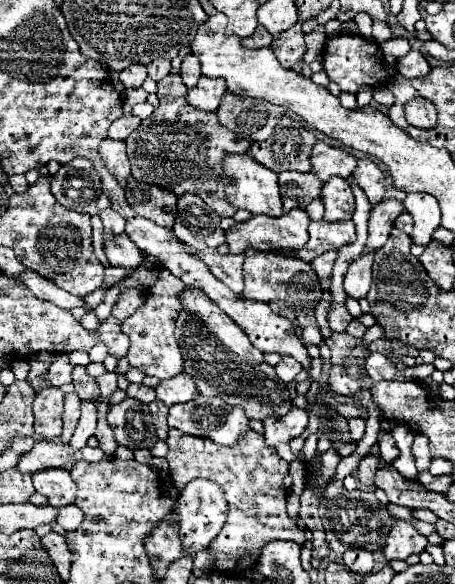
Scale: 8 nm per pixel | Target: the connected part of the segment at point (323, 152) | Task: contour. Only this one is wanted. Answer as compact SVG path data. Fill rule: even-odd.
M316 142L316 146L310 152L310 164L312 172L322 182L328 182L332 176L340 178L352 176L356 168L356 158L352 154L346 154L344 150L328 146L326 142Z

